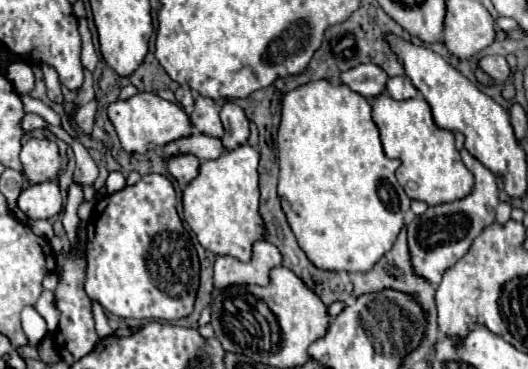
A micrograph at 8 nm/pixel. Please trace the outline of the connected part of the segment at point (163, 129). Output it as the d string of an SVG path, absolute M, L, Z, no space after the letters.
M136 94L128 100L116 100L108 106L108 118L116 128L122 148L136 154L144 154L154 146L166 146L168 142L184 138L192 132L192 124L186 112L158 94Z

